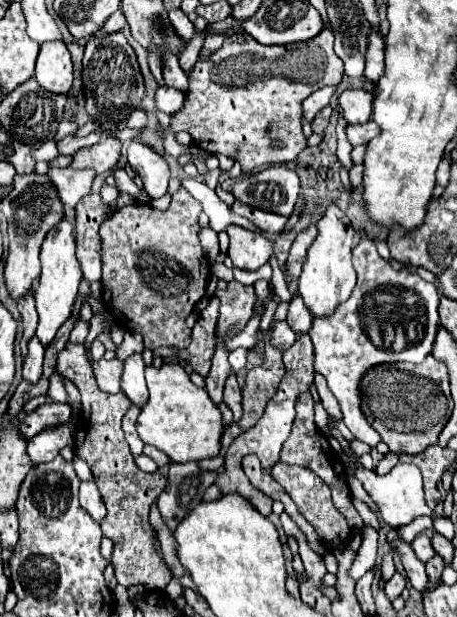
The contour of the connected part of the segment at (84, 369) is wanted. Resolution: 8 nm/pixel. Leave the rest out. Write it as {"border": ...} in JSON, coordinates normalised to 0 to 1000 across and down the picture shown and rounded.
{"border":[[[164,556],[142,559],[142,566],[125,579],[125,605],[138,614],[151,614],[177,637],[182,660],[164,702],[164,734],[190,747],[208,786],[221,799],[221,809],[234,822],[234,835],[221,844],[221,857],[225,867],[247,877],[243,916],[252,922],[256,945],[269,951],[313,945],[326,948],[326,955],[361,955],[361,948],[374,942],[374,929],[361,919],[348,893],[339,890],[344,861],[326,848],[326,828],[335,812],[361,793],[365,776],[348,763],[339,767],[309,763],[291,747],[291,737],[265,695],[269,669],[287,656],[287,650],[269,637],[239,640],[212,627],[182,559]]]}

